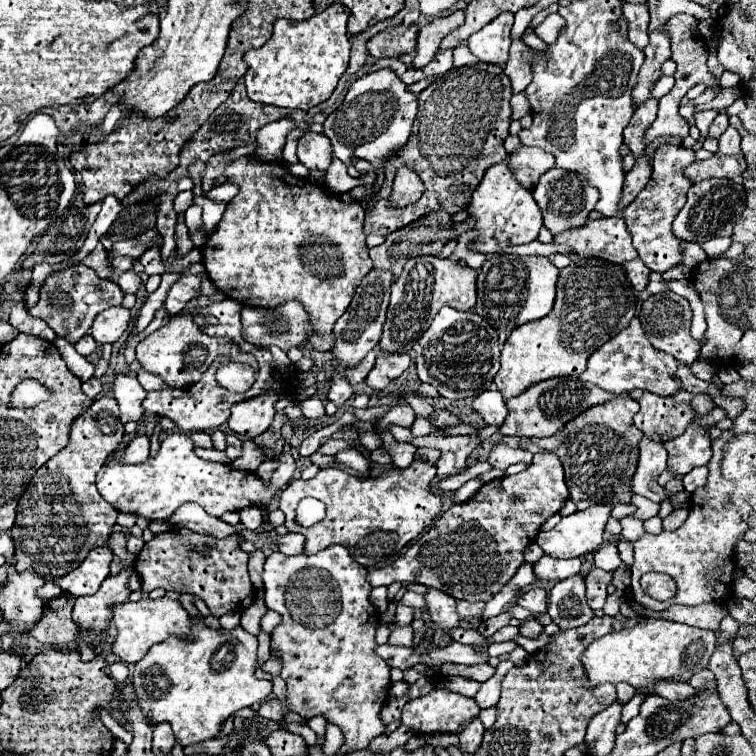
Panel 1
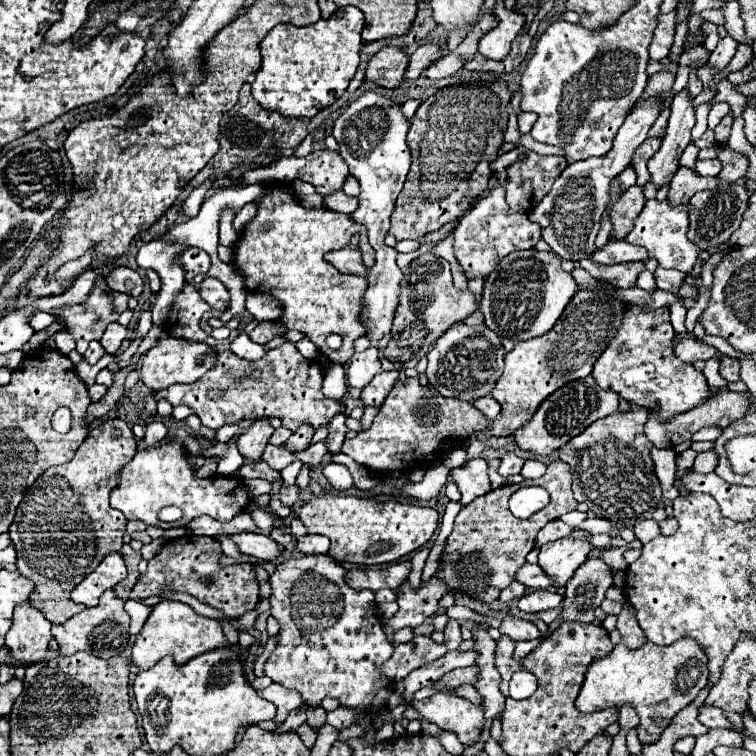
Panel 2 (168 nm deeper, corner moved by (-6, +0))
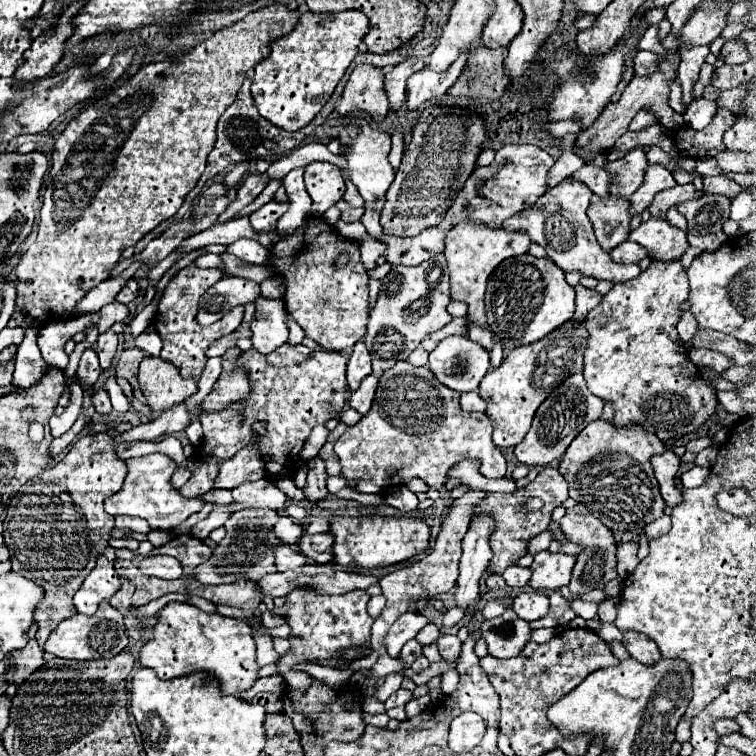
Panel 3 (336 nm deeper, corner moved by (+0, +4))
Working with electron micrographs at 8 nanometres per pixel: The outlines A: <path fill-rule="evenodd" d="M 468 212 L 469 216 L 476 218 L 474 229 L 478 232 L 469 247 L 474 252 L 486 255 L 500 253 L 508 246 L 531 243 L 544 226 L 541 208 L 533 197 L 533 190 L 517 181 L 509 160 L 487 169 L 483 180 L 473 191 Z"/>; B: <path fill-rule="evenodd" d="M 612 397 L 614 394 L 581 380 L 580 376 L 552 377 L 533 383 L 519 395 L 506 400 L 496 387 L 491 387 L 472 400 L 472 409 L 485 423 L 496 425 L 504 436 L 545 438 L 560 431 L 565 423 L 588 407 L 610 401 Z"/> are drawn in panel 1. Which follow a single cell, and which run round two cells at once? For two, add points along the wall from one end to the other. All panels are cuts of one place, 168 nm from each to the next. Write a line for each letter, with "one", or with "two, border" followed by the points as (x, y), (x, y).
A: one
B: two, border (504, 400), (507, 414), (498, 428)

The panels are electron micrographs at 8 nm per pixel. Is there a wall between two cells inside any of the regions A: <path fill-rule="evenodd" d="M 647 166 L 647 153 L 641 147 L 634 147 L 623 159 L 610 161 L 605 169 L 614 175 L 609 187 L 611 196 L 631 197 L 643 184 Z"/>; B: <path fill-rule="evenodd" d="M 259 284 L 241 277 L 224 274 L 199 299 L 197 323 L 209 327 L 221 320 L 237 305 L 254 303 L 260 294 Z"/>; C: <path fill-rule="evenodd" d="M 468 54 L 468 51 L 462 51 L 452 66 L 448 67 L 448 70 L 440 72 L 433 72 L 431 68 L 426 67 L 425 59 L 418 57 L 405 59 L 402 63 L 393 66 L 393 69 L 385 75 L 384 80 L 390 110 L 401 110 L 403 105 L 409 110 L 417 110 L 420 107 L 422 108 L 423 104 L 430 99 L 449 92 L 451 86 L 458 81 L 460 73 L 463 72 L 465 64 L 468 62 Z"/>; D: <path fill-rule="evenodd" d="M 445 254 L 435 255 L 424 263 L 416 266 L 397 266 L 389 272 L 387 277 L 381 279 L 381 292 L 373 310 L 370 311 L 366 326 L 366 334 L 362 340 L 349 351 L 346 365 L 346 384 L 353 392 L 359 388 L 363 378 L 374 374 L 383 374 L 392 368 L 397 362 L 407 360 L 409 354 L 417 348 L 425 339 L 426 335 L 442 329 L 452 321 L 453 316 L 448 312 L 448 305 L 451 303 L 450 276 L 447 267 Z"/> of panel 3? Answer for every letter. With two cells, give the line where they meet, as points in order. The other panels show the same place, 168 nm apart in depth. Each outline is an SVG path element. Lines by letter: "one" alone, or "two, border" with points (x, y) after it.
A: one
B: one
C: two, border (425, 66), (417, 70), (406, 81), (405, 104)
D: two, border (363, 339), (371, 359), (371, 370), (373, 372)

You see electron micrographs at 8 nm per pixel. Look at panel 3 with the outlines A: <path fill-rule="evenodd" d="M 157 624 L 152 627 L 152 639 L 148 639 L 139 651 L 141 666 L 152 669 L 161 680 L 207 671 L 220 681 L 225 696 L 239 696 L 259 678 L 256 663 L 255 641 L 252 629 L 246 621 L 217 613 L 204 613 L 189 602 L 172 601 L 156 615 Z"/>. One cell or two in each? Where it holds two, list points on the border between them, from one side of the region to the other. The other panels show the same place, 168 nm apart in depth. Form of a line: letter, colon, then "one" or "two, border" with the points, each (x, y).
A: one

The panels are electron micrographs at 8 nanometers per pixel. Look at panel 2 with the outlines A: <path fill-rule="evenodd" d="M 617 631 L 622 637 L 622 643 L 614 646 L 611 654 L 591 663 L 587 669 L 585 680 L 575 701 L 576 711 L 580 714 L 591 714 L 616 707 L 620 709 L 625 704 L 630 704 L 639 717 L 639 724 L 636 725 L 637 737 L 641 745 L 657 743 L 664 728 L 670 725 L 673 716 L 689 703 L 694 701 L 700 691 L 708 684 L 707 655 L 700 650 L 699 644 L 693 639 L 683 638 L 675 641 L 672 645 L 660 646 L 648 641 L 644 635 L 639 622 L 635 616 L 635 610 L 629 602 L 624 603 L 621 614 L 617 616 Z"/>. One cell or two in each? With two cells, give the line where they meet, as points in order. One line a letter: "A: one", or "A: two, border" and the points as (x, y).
A: two, border (648, 641), (634, 649), (622, 643)

